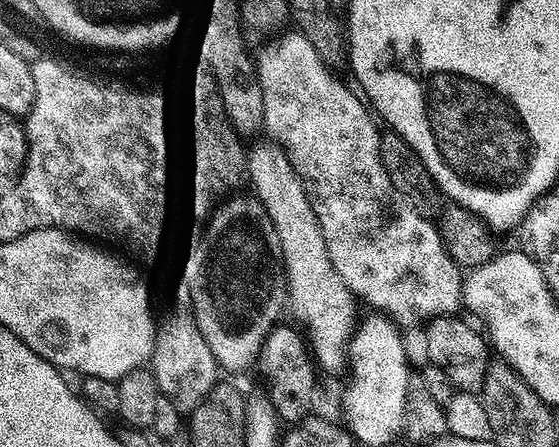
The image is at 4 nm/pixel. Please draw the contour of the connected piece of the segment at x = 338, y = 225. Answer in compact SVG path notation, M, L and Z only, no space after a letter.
M303 34L295 38L295 42L287 42L287 46L279 46L279 50L271 50L271 54L267 54L267 58L263 58L262 86L267 86L265 91L267 94L267 112L263 115L263 118L271 118L270 137L275 137L272 139L287 151L287 159L306 183L307 193L311 199L311 207L317 216L319 226L323 230L329 260L333 264L333 268L347 281L356 299L363 301L364 298L375 309L372 311L382 312L384 315L390 316L400 327L415 326L418 322L426 324L433 318L446 318L454 315L458 311L455 309L460 309L463 300L464 275L461 273L460 267L456 266L452 259L447 262L450 257L445 252L438 229L422 214L416 212L414 204L395 187L393 180L389 180L389 172L385 172L381 152L379 151L381 130L375 127L376 119L373 117L368 103L354 89L351 91L337 75L331 74L330 68L323 62L326 62L324 55L319 54Z

